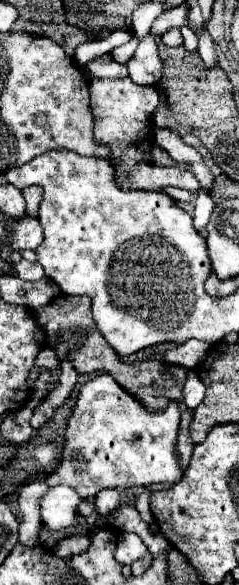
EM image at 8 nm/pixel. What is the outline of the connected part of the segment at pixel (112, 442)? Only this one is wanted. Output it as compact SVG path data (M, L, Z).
M100 374L96 380L90 380L82 386L76 408L72 412L72 418L66 428L66 446L64 446L64 458L60 462L60 468L52 472L46 480L34 480L26 484L20 490L18 504L20 504L20 532L18 532L18 542L34 548L38 546L38 534L40 534L40 496L54 484L66 484L74 488L80 496L92 498L96 492L104 488L130 488L130 486L150 486L154 482L170 482L176 484L182 478L180 462L178 462L178 452L174 448L176 444L176 434L180 426L180 408L170 402L164 412L146 412L134 396L130 396L124 388L116 384L116 380L110 374Z

